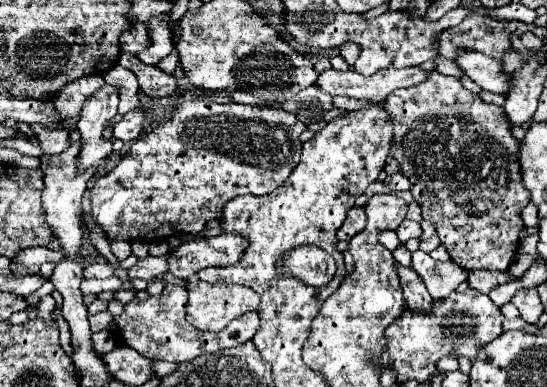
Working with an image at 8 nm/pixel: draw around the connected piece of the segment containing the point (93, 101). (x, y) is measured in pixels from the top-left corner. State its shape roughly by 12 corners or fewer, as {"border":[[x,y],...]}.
{"border":[[110,84],[84,102],[78,172],[112,152],[104,128],[118,114],[118,90]]}

